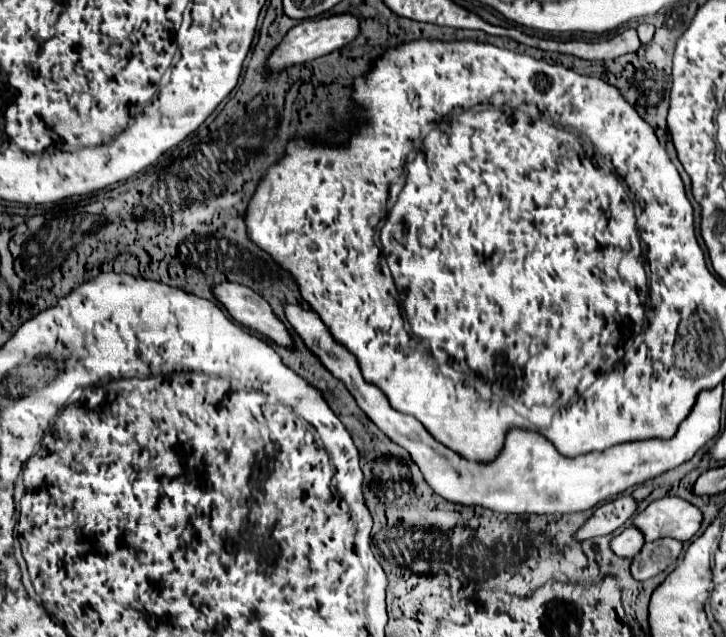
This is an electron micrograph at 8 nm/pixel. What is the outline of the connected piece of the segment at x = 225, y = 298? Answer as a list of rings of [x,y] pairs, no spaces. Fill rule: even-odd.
[[[225,282],[213,288],[215,298],[227,308],[227,312],[243,324],[245,328],[251,328],[265,338],[273,340],[277,346],[295,350],[295,340],[291,332],[285,328],[285,324],[275,316],[269,302],[263,300],[257,292],[253,292],[247,286]]]

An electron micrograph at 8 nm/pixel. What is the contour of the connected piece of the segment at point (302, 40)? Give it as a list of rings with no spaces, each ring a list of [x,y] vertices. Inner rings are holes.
[[[337,14],[337,16],[329,16],[329,18],[315,18],[315,20],[303,20],[301,24],[297,24],[295,28],[291,28],[287,32],[287,36],[283,38],[283,42],[273,50],[271,58],[269,58],[269,66],[275,70],[283,70],[291,64],[301,64],[301,62],[309,62],[315,60],[319,56],[331,54],[335,50],[341,50],[343,46],[347,46],[349,42],[353,42],[359,34],[361,20],[353,14]]]

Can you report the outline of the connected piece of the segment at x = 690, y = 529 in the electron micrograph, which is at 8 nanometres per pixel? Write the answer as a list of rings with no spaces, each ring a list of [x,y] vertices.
[[[679,496],[659,498],[633,518],[633,524],[645,534],[647,542],[665,536],[687,542],[697,536],[701,522],[703,512]]]

